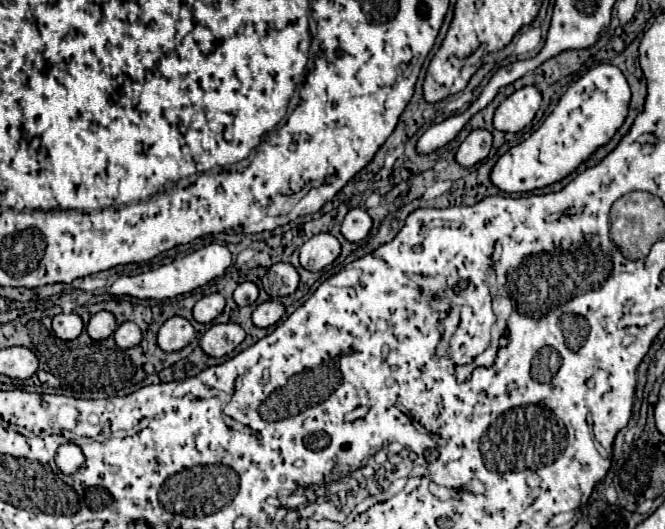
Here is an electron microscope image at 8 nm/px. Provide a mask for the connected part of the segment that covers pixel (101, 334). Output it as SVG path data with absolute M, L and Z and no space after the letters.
M108 311L96 313L96 315L90 319L88 327L86 327L88 335L90 335L94 341L108 339L108 337L114 333L114 329L116 329L116 321L114 321L114 315L108 313Z

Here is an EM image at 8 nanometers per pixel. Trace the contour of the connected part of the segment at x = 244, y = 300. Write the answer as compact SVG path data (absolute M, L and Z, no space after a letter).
M250 281L238 285L238 289L234 291L234 301L240 305L240 307L246 307L246 305L254 305L258 299L258 287Z

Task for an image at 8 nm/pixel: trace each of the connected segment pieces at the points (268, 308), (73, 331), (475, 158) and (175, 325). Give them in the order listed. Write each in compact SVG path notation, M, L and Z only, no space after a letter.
M266 301L254 309L252 321L256 327L268 329L268 327L276 325L282 319L282 315L284 315L284 307L278 301Z
M62 313L62 315L54 317L52 329L54 329L56 337L60 337L62 341L72 341L82 333L84 325L76 313Z
M476 129L458 147L456 163L460 167L466 167L466 169L474 167L478 161L488 157L490 147L492 147L492 135L488 131L484 131L484 129Z
M172 317L158 331L158 347L166 353L180 351L194 339L194 335L194 327L184 317Z

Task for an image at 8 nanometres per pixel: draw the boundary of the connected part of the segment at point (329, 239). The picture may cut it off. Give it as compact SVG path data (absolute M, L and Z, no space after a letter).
M320 233L308 239L300 249L300 265L308 271L320 271L340 255L340 243L330 233Z

